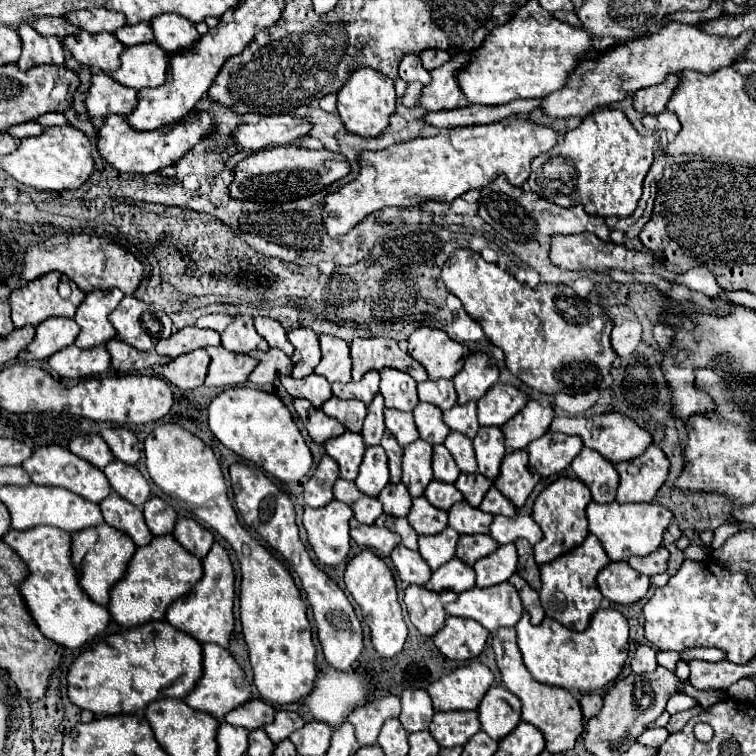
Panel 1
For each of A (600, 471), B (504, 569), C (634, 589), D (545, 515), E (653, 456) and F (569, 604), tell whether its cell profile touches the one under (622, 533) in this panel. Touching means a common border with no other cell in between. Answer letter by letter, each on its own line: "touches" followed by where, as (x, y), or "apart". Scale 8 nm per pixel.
A: touches (604, 502)
B: apart
C: touches (618, 560)
D: touches (586, 516)
E: touches (634, 502)
F: touches (601, 544)

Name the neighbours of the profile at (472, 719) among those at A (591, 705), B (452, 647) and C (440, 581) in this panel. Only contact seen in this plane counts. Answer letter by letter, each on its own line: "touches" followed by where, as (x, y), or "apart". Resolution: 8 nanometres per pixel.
A: apart
B: apart
C: apart

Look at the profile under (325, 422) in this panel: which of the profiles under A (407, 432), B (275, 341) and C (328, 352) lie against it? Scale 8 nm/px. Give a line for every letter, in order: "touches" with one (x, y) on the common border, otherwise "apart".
A: apart
B: apart
C: apart

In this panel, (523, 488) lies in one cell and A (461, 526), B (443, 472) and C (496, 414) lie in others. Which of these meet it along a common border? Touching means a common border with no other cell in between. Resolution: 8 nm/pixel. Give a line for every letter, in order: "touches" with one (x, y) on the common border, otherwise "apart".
A: apart
B: apart
C: apart

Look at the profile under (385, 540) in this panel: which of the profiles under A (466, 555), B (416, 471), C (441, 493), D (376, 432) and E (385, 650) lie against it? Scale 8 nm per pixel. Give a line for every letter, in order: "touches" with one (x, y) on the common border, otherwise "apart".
A: apart
B: apart
C: apart
D: apart
E: touches (371, 550)

